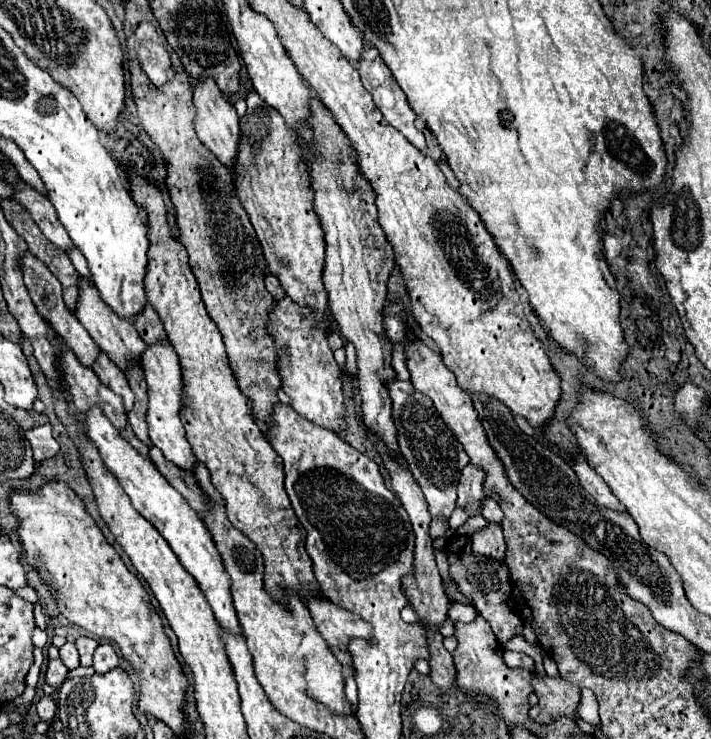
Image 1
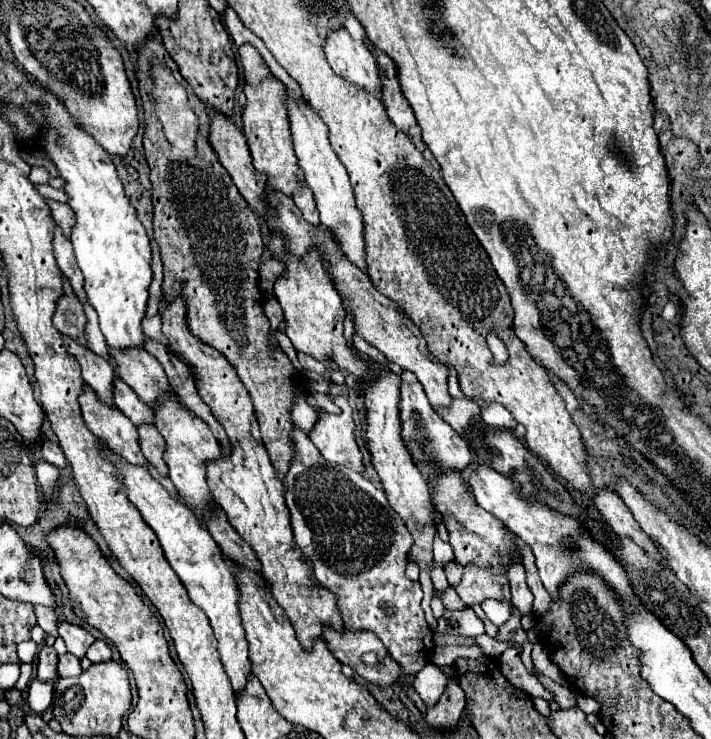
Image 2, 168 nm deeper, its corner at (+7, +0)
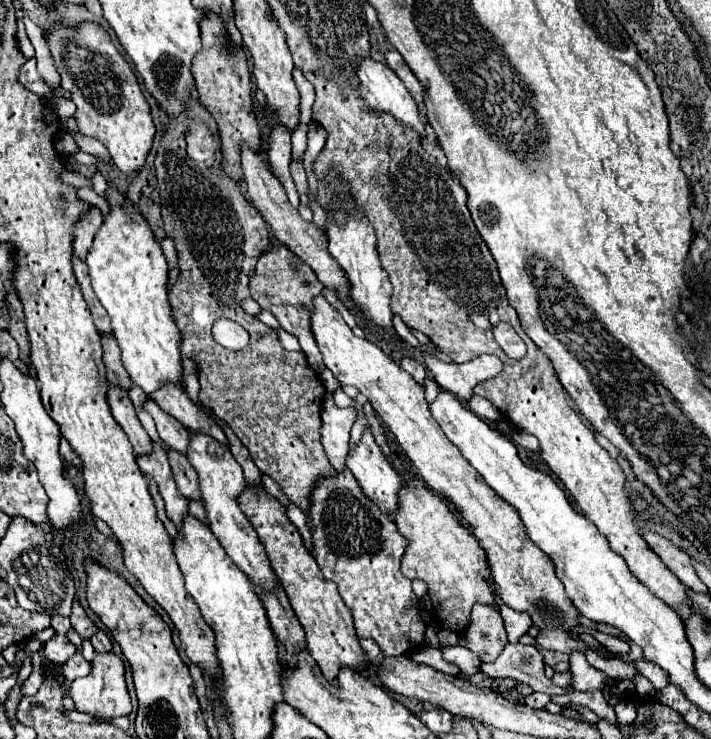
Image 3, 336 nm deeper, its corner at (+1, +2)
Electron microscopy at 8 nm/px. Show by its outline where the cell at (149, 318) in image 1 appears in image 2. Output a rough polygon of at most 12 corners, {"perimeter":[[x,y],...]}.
{"perimeter":[[147,339],[149,351],[165,369],[181,403],[203,419],[225,455],[231,443],[207,403],[195,393],[185,363],[161,343]]}

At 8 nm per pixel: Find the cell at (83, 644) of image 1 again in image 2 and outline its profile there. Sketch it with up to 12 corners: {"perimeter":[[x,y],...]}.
{"perimeter":[[61,621],[59,635],[69,653],[85,657],[87,647],[95,641],[79,625]]}

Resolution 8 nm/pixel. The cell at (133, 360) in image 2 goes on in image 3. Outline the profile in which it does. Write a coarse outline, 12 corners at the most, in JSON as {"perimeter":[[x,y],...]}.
{"perimeter":[[161,385],[153,401],[189,431],[221,443],[225,433],[187,395],[183,385]]}

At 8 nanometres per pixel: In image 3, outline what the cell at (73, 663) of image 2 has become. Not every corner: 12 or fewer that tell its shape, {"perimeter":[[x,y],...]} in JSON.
{"perimeter":[[81,653],[61,667],[67,681],[83,677],[91,671],[91,663]]}

